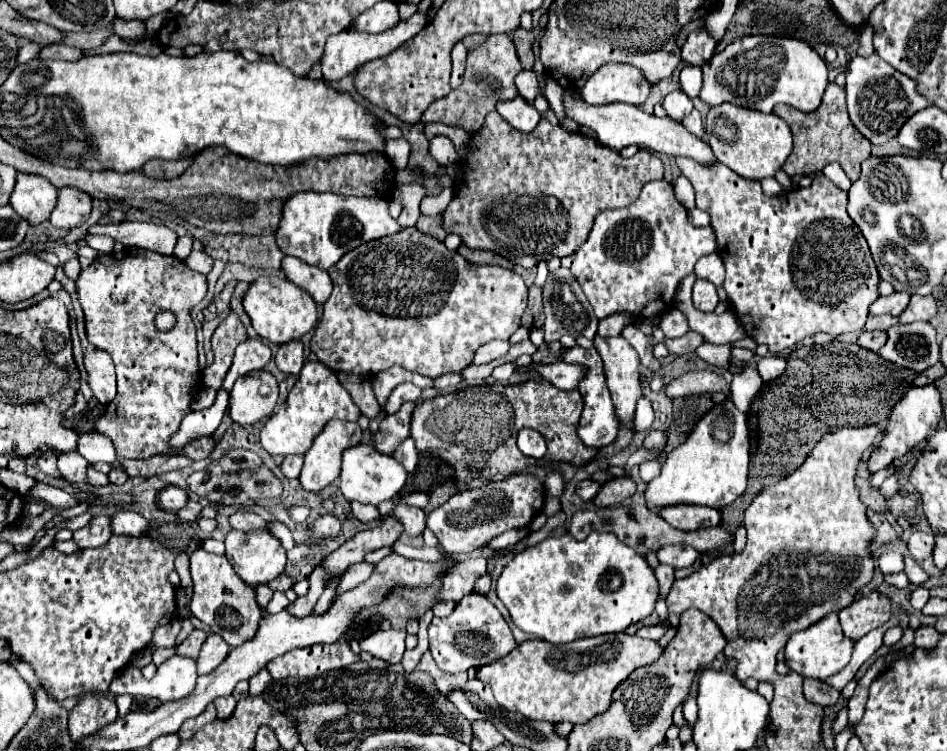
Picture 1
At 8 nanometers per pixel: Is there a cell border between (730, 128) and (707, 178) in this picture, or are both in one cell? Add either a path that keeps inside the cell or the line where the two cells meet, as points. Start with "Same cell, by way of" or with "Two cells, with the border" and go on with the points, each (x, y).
Two cells, with the border (717, 162), (723, 163), (724, 165), (726, 165), (726, 167), (732, 169), (734, 173), (737, 173), (740, 177), (743, 177), (745, 180), (761, 182)

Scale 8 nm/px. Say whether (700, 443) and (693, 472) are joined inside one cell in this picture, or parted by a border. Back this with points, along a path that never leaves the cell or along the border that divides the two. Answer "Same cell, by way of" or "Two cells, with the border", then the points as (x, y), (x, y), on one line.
Same cell, by way of (699, 458)

